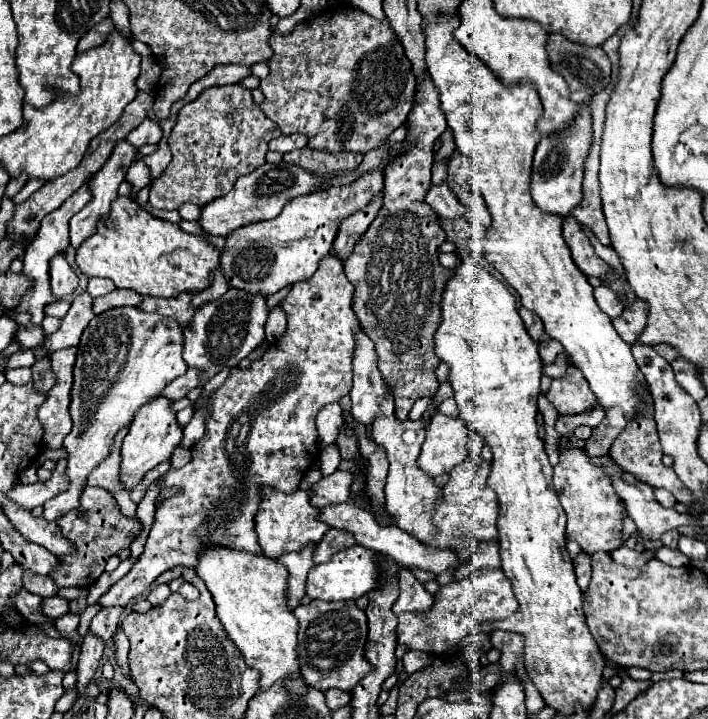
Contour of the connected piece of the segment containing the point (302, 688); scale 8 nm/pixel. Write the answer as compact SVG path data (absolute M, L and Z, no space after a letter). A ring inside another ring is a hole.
M207 547L195 573L205 581L213 595L217 619L225 627L227 635L233 639L237 649L243 653L245 663L261 671L261 689L269 689L273 683L283 681L291 695L301 695L307 691L305 681L299 673L297 663L297 619L287 607L287 567L265 555L243 553L229 547Z

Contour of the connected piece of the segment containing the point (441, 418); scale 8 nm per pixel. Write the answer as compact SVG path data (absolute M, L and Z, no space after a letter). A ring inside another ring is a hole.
M435 413L419 455L419 467L431 477L449 473L455 465L467 459L471 427L461 417Z

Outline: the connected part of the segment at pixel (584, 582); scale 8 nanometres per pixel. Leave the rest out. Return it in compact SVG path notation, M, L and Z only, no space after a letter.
M581 551L573 563L575 563L577 583L579 583L579 587L585 591L587 585L589 585L589 581L591 581L591 555Z

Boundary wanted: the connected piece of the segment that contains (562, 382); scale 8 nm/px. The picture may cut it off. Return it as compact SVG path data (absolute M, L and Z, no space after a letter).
M573 363L567 367L567 371L561 379L551 381L547 399L555 405L555 409L561 415L585 413L585 411L597 409L597 405L599 405L597 397L589 389L581 369L575 367Z

